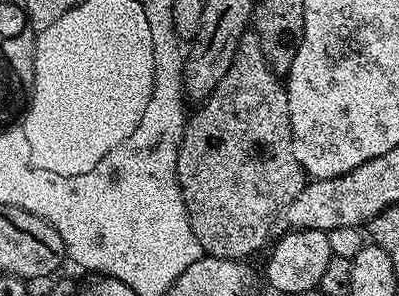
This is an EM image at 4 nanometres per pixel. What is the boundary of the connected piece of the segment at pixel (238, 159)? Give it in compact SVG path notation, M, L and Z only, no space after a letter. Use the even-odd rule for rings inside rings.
M249 28L242 36L242 40L238 40L238 52L234 52L234 60L230 64L230 69L226 71L226 76L222 76L222 80L218 80L218 88L214 88L214 92L210 92L210 96L204 99L202 105L196 108L193 114L191 111L190 117L185 121L182 144L178 148L176 179L182 192L182 200L186 204L190 228L194 232L194 236L198 236L198 244L205 255L244 260L248 258L247 254L252 254L255 250L262 249L261 251L263 251L265 249L278 212L282 212L286 208L286 204L290 204L290 200L294 200L294 196L298 196L298 192L302 192L306 181L306 175L300 167L293 143L290 141L291 137L288 92L285 83L272 71L270 64L266 64L266 56L262 56L262 44L258 40L256 31Z

